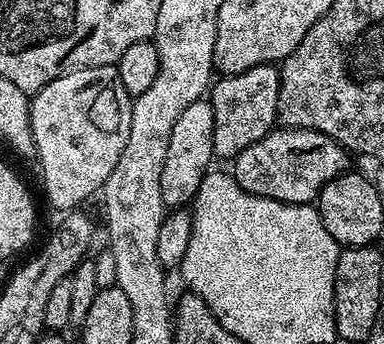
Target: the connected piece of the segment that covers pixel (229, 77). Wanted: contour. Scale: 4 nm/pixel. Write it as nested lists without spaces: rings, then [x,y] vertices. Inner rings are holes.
[[[276,65],[256,66],[247,68],[247,72],[238,74],[226,74],[218,77],[212,83],[207,94],[207,101],[212,104],[215,112],[215,140],[213,141],[213,153],[218,159],[232,160],[243,152],[243,148],[251,148],[263,136],[267,136],[274,129],[277,122],[277,105],[279,104],[279,84],[281,72]]]

